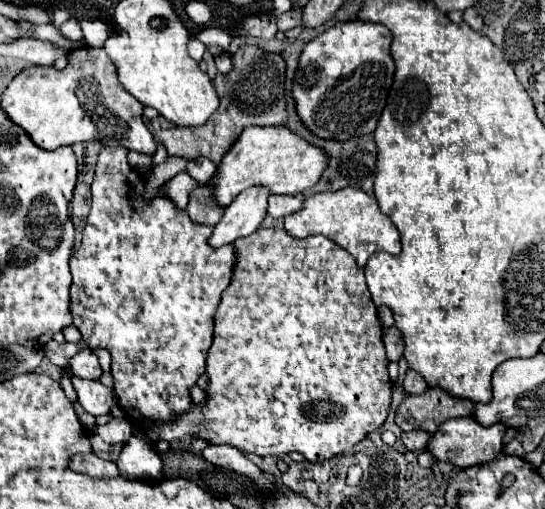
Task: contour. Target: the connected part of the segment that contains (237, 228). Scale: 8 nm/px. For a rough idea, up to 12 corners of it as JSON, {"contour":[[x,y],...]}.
{"contour":[[244,189],[214,225],[210,247],[254,233],[270,191]]}

